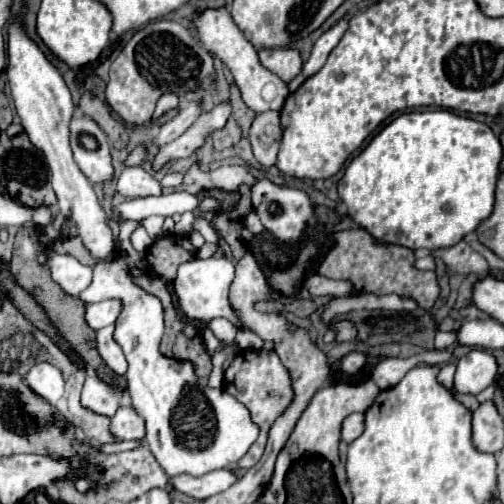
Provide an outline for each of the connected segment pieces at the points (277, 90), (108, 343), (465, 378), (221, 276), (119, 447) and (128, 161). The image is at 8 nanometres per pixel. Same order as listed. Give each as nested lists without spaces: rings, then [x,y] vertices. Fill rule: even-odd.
[[[223,7],[221,9],[205,9],[203,13],[199,13],[195,17],[195,31],[199,35],[199,41],[205,45],[205,49],[215,53],[229,67],[237,87],[241,89],[243,101],[247,103],[249,109],[253,109],[255,113],[263,113],[263,111],[269,111],[269,109],[279,111],[283,107],[283,101],[289,95],[287,83],[283,83],[275,73],[271,73],[269,69],[265,69],[259,63],[257,49],[249,43],[249,39],[233,23],[227,9],[223,9]]]
[[[109,325],[109,327],[103,327],[97,331],[97,349],[99,349],[99,355],[103,357],[103,361],[117,375],[123,377],[127,373],[127,359],[125,359],[121,347],[117,345],[117,341],[113,339],[113,331],[115,331],[115,325]]]
[[[473,349],[457,361],[453,391],[465,395],[477,395],[489,387],[497,373],[497,361],[489,351]]]
[[[211,257],[211,259],[193,259],[193,261],[187,261],[179,267],[179,273],[177,273],[177,279],[173,281],[173,289],[175,289],[175,295],[177,295],[177,301],[179,301],[179,307],[181,311],[189,317],[189,319],[199,319],[199,321],[211,321],[215,317],[225,317],[229,319],[235,327],[241,329],[241,323],[239,319],[235,317],[231,305],[229,305],[229,285],[235,277],[235,267],[233,267],[233,261],[231,259],[217,259],[217,257]]]
[[[117,441],[117,443],[109,443],[109,445],[99,445],[99,449],[103,453],[119,453],[119,451],[129,451],[139,447],[139,441]]]
[[[137,145],[133,151],[129,151],[129,155],[125,157],[123,165],[125,167],[139,167],[145,159],[147,159],[149,151],[147,151],[147,145]]]

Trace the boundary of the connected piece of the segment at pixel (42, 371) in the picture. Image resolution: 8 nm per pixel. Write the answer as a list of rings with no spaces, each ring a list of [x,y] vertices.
[[[47,361],[33,365],[31,371],[25,375],[25,383],[37,395],[47,399],[49,403],[57,403],[63,397],[63,393],[65,393],[63,373],[55,365],[51,365]]]

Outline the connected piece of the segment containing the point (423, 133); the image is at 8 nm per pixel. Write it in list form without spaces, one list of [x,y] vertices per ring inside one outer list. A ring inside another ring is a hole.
[[[443,109],[421,113],[411,111],[393,119],[371,139],[367,149],[351,161],[337,189],[347,205],[349,217],[353,217],[353,221],[367,229],[377,241],[435,251],[459,243],[493,213],[501,159],[501,141],[489,125]]]

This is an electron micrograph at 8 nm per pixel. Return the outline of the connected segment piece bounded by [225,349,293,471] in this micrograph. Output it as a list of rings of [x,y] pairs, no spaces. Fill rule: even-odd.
[[[259,349],[259,351],[239,351],[235,361],[225,371],[225,391],[229,395],[233,395],[235,399],[239,399],[251,411],[251,419],[259,427],[259,439],[251,445],[247,455],[243,455],[243,459],[235,467],[231,467],[231,471],[249,469],[261,459],[271,425],[291,405],[291,399],[293,399],[291,375],[289,375],[287,367],[283,367],[283,363],[281,363],[281,359],[277,357],[275,351],[263,351],[263,349]]]

